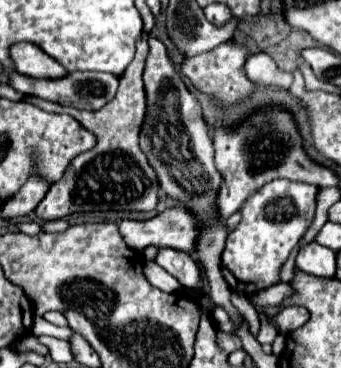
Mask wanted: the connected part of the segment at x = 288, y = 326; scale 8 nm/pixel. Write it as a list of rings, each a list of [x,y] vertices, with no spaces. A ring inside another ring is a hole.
[[[289,306],[289,308],[283,308],[279,314],[273,316],[273,324],[277,326],[279,334],[289,334],[291,330],[297,330],[303,324],[307,324],[309,318],[311,318],[311,314],[307,308]]]

